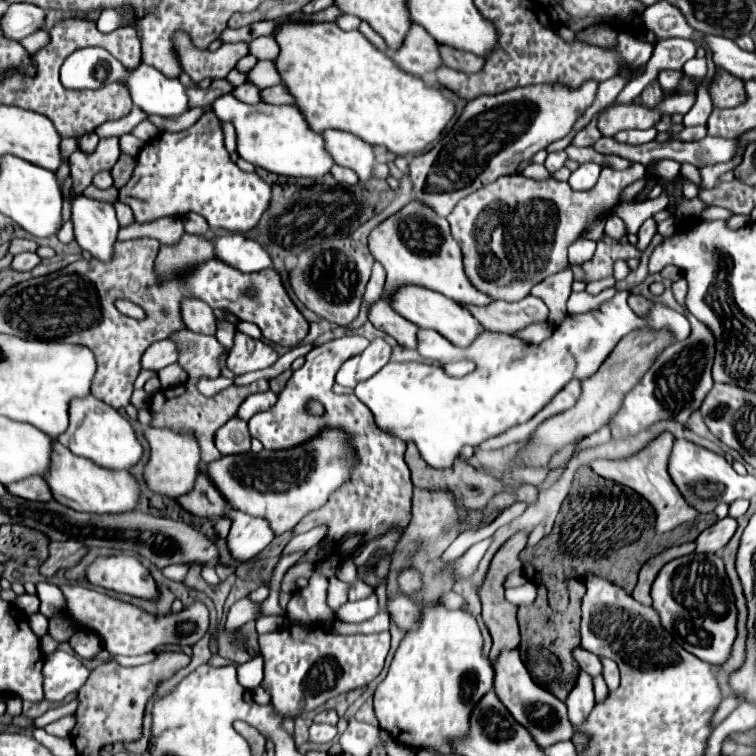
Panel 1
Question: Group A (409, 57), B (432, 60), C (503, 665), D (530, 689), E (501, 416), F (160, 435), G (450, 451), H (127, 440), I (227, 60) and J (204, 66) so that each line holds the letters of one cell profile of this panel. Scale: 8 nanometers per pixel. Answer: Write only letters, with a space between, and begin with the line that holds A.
A B
C D
E G
F
H
I J

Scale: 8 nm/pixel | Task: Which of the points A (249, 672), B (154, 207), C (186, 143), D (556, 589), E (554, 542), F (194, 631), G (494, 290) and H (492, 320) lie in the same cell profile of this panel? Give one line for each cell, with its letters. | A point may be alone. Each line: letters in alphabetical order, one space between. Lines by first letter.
A
B C
D E
F
G
H

